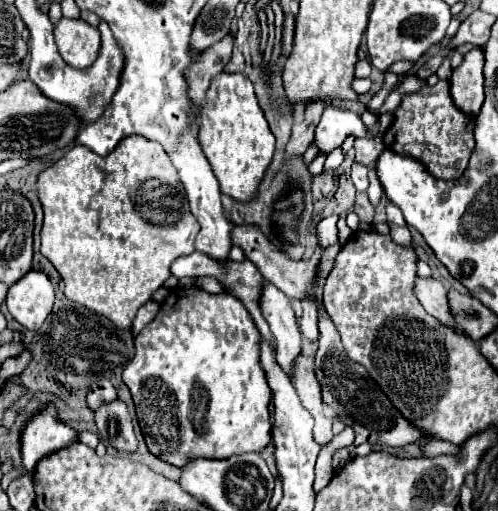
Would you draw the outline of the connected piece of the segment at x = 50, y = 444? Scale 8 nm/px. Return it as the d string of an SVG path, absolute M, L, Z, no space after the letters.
M49 402L41 410L37 410L21 430L19 444L21 444L23 468L29 474L33 474L39 460L75 442L77 432L59 418L57 406Z

